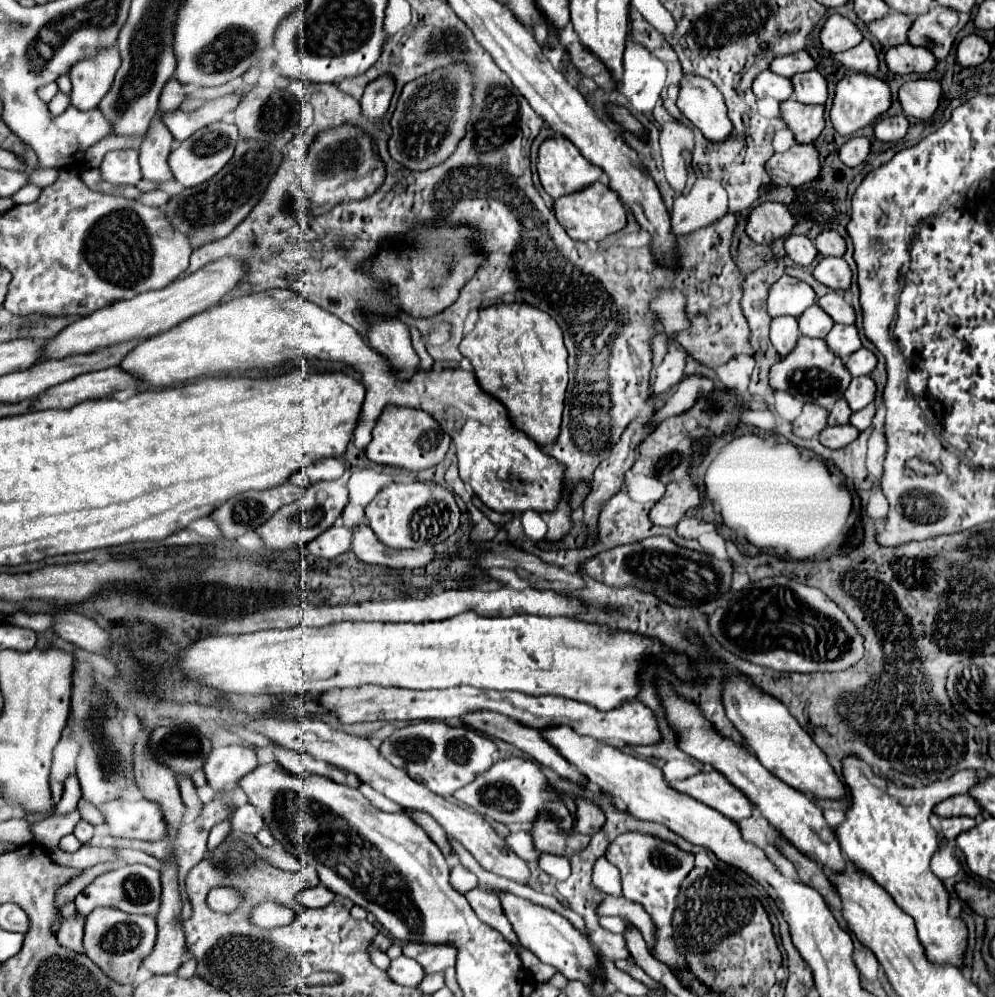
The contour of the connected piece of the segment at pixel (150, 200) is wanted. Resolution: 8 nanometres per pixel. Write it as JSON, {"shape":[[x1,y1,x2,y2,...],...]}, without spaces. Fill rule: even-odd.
{"shape":[[160,189,142,193,142,195,138,197,140,203,144,203,144,205,152,205,152,207,164,207,164,203,168,203,168,199,170,199,170,195,164,193,164,191,160,191]]}

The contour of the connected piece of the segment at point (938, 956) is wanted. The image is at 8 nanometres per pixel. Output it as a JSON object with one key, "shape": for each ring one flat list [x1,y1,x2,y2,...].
{"shape":[[848,755,842,763,842,775,852,799,846,809,846,819,834,829,842,851,854,867,862,869,882,885,892,895,894,903,914,919,918,939,924,943,930,961,962,967,966,925,962,919,952,919,948,915,948,891,930,869,930,859,940,847,930,825,930,815,936,803,974,787,978,781,976,771,958,771,946,781,934,781,916,789,874,775,872,767,856,759,856,755]]}

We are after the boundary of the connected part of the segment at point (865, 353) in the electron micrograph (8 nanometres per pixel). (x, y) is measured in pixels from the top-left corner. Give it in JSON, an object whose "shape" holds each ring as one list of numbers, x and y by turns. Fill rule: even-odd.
{"shape":[[858,349,856,353,852,353,846,361,846,369,850,371,852,377,860,377,860,375,870,375,872,369,876,367,876,357,872,351,868,349]]}

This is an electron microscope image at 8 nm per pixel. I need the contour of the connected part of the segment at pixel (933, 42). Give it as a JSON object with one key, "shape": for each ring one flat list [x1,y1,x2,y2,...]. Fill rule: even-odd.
{"shape":[[934,5,928,13,914,19,908,41,918,47,928,47,938,61,942,61,950,47,954,45,954,39,958,31,970,21,968,13,960,13,948,7]]}

